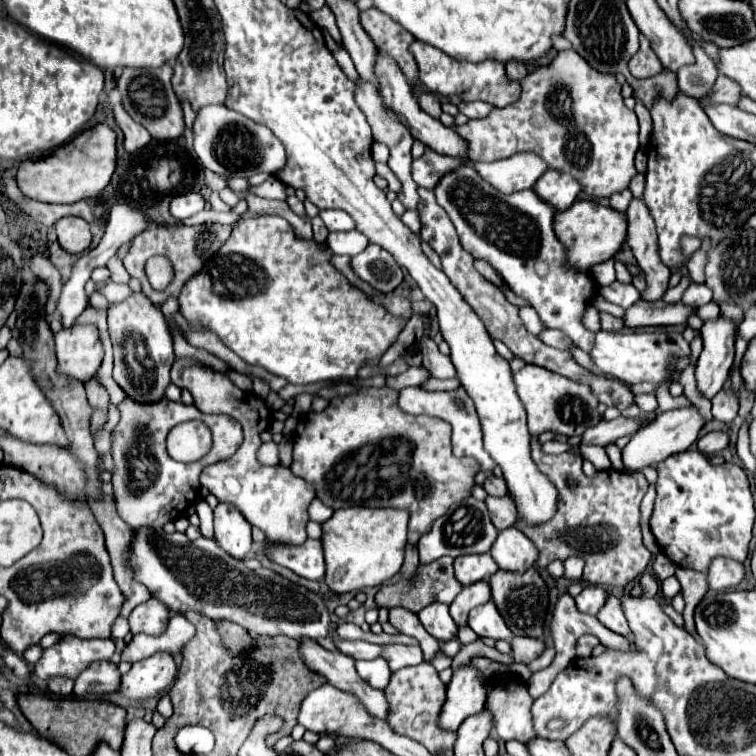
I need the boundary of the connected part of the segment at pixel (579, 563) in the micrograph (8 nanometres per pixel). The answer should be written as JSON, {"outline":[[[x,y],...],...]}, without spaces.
{"outline":[[[570,556],[564,560],[564,578],[578,582],[582,580],[582,570],[584,570],[584,560],[578,556]]]}

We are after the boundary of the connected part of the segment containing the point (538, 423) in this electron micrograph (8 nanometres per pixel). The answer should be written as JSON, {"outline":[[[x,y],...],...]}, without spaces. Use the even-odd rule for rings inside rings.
{"outline":[[[514,357],[509,364],[512,372],[516,373],[514,374],[514,384],[516,384],[518,396],[522,398],[522,402],[526,406],[528,430],[532,436],[538,436],[548,430],[556,432],[556,434],[564,434],[564,436],[582,436],[582,432],[586,428],[600,422],[600,414],[596,410],[598,400],[594,398],[594,394],[590,392],[590,388],[586,384],[572,382],[542,366],[526,364],[520,358]],[[521,368],[522,370],[520,370]]]}

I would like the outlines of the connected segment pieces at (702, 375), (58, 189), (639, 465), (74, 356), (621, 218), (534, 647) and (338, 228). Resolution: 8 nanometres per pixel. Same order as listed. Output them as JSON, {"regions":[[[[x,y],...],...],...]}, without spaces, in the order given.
{"regions":[[[[720,314],[718,318],[704,322],[700,334],[704,340],[704,350],[696,362],[698,390],[706,398],[714,398],[714,394],[722,390],[728,380],[734,362],[736,322]]],[[[98,124],[78,134],[54,154],[40,160],[26,160],[18,168],[18,188],[32,200],[50,204],[72,204],[98,196],[110,182],[116,168],[116,132],[108,124]]],[[[686,406],[686,408],[662,412],[654,422],[642,426],[632,436],[632,440],[622,448],[622,460],[624,460],[626,470],[642,470],[646,466],[654,466],[654,464],[666,460],[670,454],[688,450],[692,444],[696,444],[698,434],[704,428],[704,424],[706,424],[706,420],[696,406]]],[[[74,324],[56,334],[56,358],[58,372],[78,378],[80,382],[90,380],[104,358],[104,346],[100,332],[94,324]]],[[[576,200],[568,210],[554,216],[554,230],[560,242],[568,246],[568,262],[574,264],[574,268],[586,270],[612,258],[622,248],[628,234],[628,220],[624,212],[610,206],[602,206],[592,200]]],[[[514,636],[512,638],[512,658],[516,662],[532,662],[534,658],[538,658],[544,650],[544,642],[538,638],[522,638],[522,636]]],[[[320,210],[320,218],[324,220],[328,232],[342,232],[342,230],[354,230],[354,220],[342,210]]]]}

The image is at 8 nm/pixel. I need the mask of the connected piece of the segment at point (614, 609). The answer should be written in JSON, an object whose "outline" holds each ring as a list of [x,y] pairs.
{"outline":[[[610,594],[606,604],[602,606],[602,610],[598,612],[598,620],[612,632],[618,632],[620,636],[626,636],[628,640],[632,638],[630,634],[630,628],[628,628],[628,622],[626,622],[626,616],[622,612],[622,606],[620,606],[620,598]]]}

